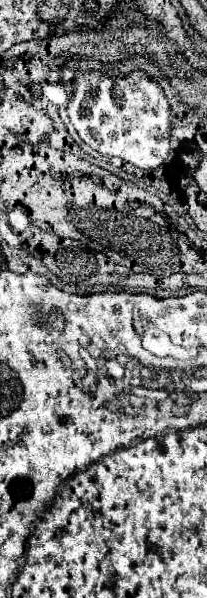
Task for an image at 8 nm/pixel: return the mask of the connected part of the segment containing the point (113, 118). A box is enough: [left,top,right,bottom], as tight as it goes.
[67,71,171,169]

